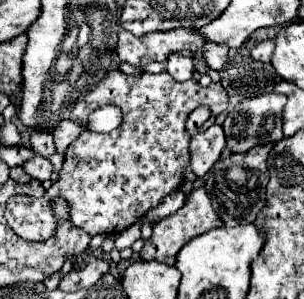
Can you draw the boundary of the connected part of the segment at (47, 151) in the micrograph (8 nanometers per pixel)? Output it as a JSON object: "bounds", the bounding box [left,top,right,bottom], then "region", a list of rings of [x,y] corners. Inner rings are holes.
{"bounds":[30,132,56,158],"region":[[[32,132],[32,136],[30,136],[30,146],[32,146],[34,154],[38,154],[38,156],[42,156],[42,158],[50,158],[50,156],[56,152],[52,134]]]}

